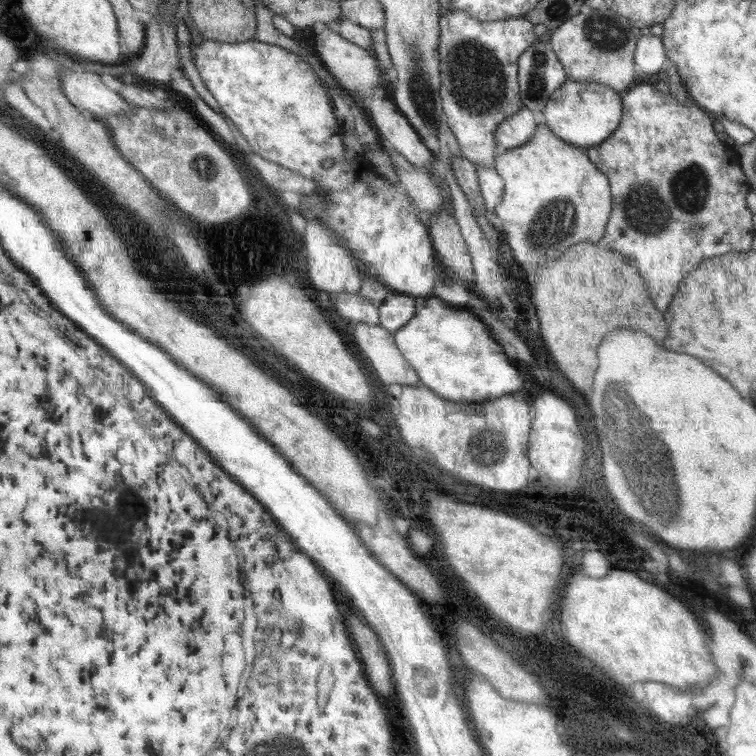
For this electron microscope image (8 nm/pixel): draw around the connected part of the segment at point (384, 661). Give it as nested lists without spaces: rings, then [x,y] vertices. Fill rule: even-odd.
[[[348,612],[344,620],[348,620],[352,640],[356,640],[360,660],[364,660],[364,664],[368,666],[366,673],[368,680],[371,680],[372,688],[376,688],[376,692],[380,692],[382,696],[392,696],[394,669],[390,668],[389,656],[386,656],[386,649],[382,646],[383,641],[380,640],[378,633],[371,625],[366,624],[362,616],[354,612]]]

